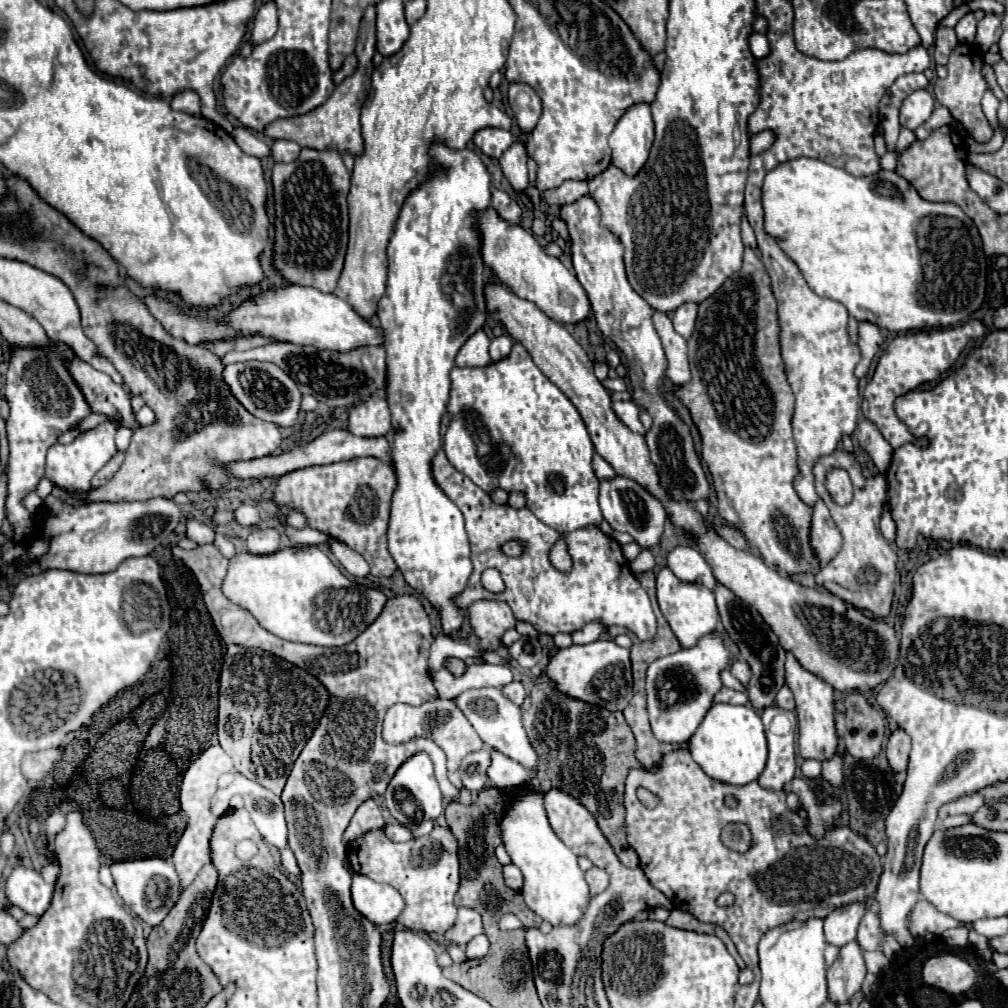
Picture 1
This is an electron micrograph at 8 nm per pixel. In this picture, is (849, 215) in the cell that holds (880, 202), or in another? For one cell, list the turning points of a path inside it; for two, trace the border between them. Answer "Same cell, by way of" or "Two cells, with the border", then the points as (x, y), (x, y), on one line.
Same cell, by way of (870, 216)

